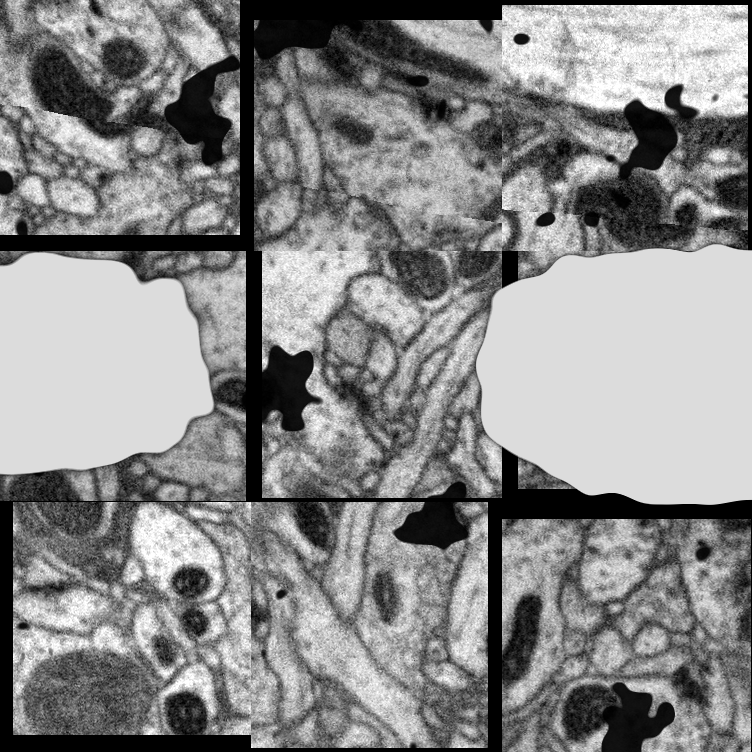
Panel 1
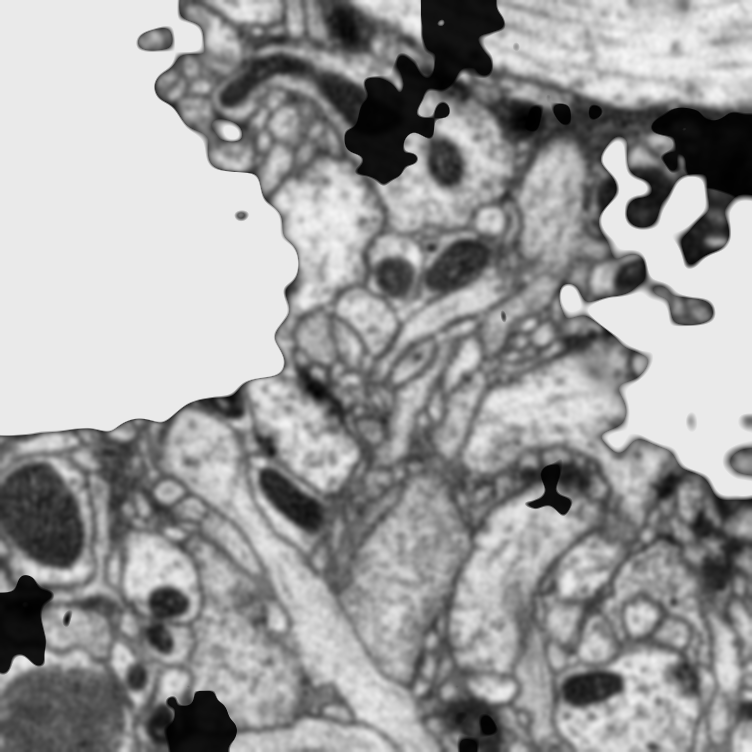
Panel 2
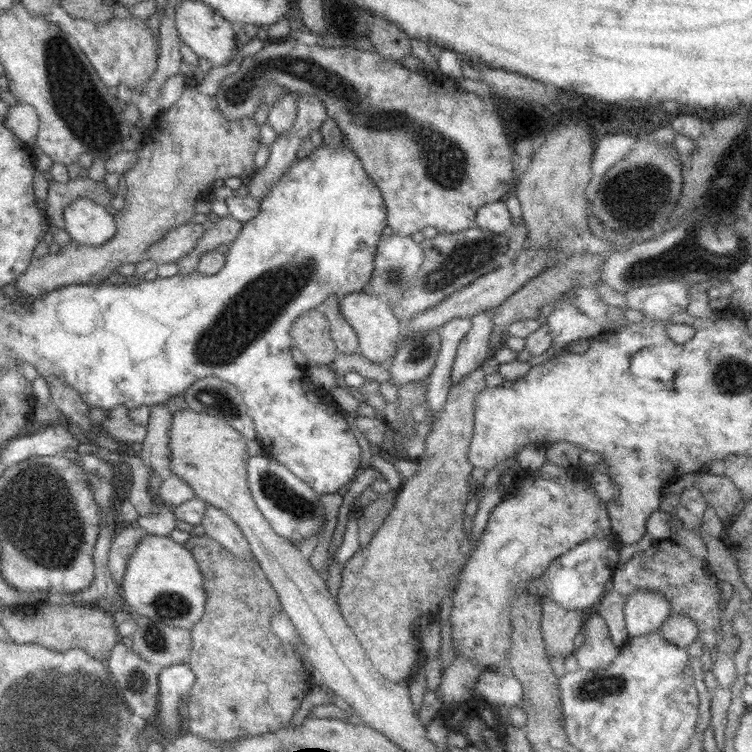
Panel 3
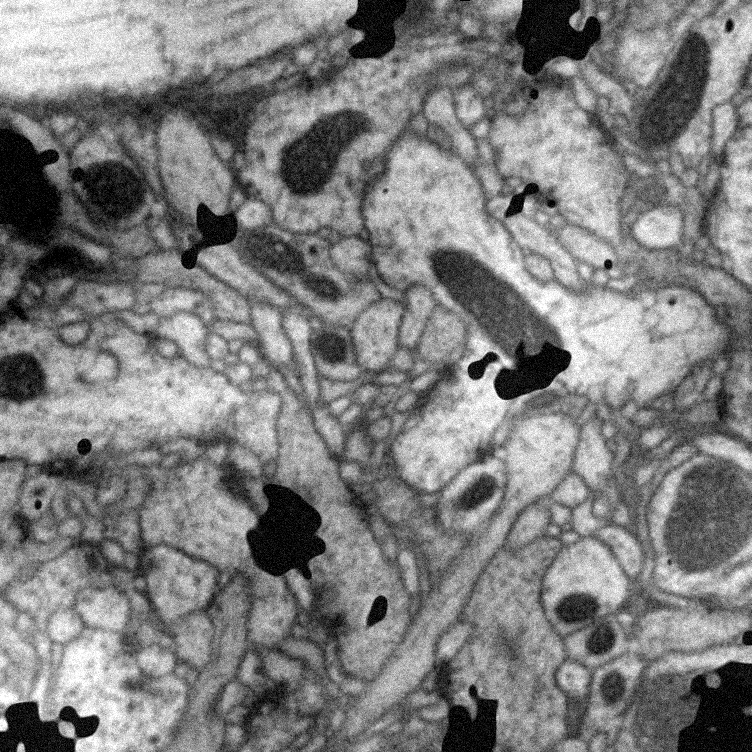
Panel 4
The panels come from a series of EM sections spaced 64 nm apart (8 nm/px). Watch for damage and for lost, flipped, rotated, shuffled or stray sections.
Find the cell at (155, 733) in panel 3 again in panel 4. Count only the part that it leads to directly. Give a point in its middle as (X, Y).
(573, 679)

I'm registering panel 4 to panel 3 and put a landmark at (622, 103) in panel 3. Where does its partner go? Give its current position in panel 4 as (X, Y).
(129, 103)

